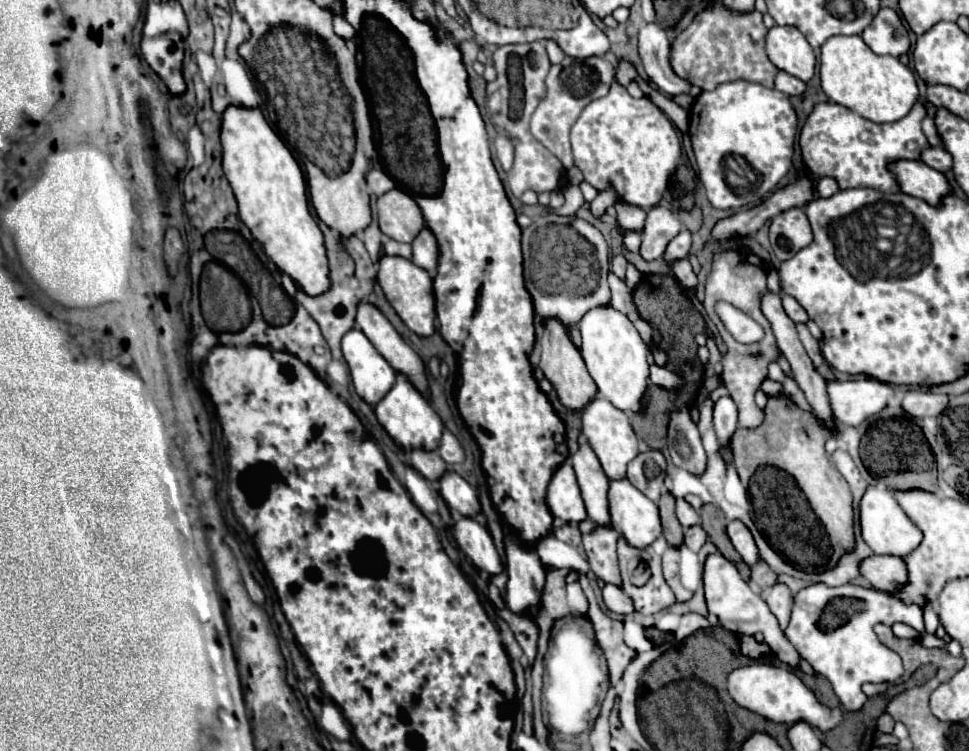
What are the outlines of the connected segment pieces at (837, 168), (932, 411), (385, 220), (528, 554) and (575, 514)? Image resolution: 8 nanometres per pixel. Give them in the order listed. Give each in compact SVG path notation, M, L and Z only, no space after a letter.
M837 103L815 105L799 137L803 161L813 177L835 177L841 189L871 187L885 193L897 193L899 187L893 173L887 169L887 163L895 159L919 159L921 151L929 147L921 131L921 121L925 115L925 109L915 103L903 119L879 125Z
M911 389L905 393L903 409L913 417L927 417L927 415L939 415L947 407L947 403L949 403L947 395Z
M391 189L377 199L379 229L401 243L411 243L419 231L425 227L421 209L403 191Z
M509 535L507 539L507 609L525 615L531 607L541 607L541 595L545 587L545 567L541 565L537 551L527 547Z
M563 463L555 471L555 475L547 487L547 505L553 513L553 517L559 517L567 523L579 523L579 521L587 519L587 511L585 511L571 463Z

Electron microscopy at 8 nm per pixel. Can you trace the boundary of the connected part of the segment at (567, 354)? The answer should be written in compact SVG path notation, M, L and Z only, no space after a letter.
M537 317L537 349L541 353L541 363L539 367L543 369L545 377L553 383L555 391L559 393L561 403L567 409L583 409L595 395L597 395L597 385L591 379L591 375L587 373L585 361L579 353L579 349L575 347L575 343L569 337L567 327L563 325L563 321L559 321L557 317L549 317L549 319L539 319Z

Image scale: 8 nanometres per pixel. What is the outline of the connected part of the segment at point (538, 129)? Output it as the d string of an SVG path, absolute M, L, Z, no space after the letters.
M565 57L563 63L551 65L551 71L545 79L547 93L531 117L531 133L563 163L565 169L573 167L573 155L571 155L571 143L569 143L571 127L575 125L581 111L591 101L603 97L609 91L613 77L615 77L615 71L611 63L607 63L603 57L587 57L587 59Z

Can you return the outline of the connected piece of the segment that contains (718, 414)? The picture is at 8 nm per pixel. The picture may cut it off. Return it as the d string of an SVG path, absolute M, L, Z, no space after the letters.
M721 397L715 403L713 423L715 423L715 431L721 441L723 451L727 451L727 443L737 429L737 409L735 409L735 401L731 401L731 397Z

